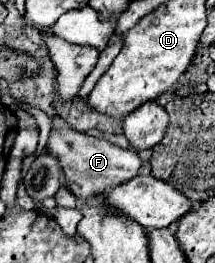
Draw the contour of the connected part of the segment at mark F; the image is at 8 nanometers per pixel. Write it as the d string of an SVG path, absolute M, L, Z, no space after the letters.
M53 117L51 121L53 125L51 125L51 137L49 137L49 153L59 159L63 167L63 185L77 199L89 199L99 191L107 191L139 175L143 161L135 151L121 149L99 137L87 137L85 133L71 129L61 117Z

